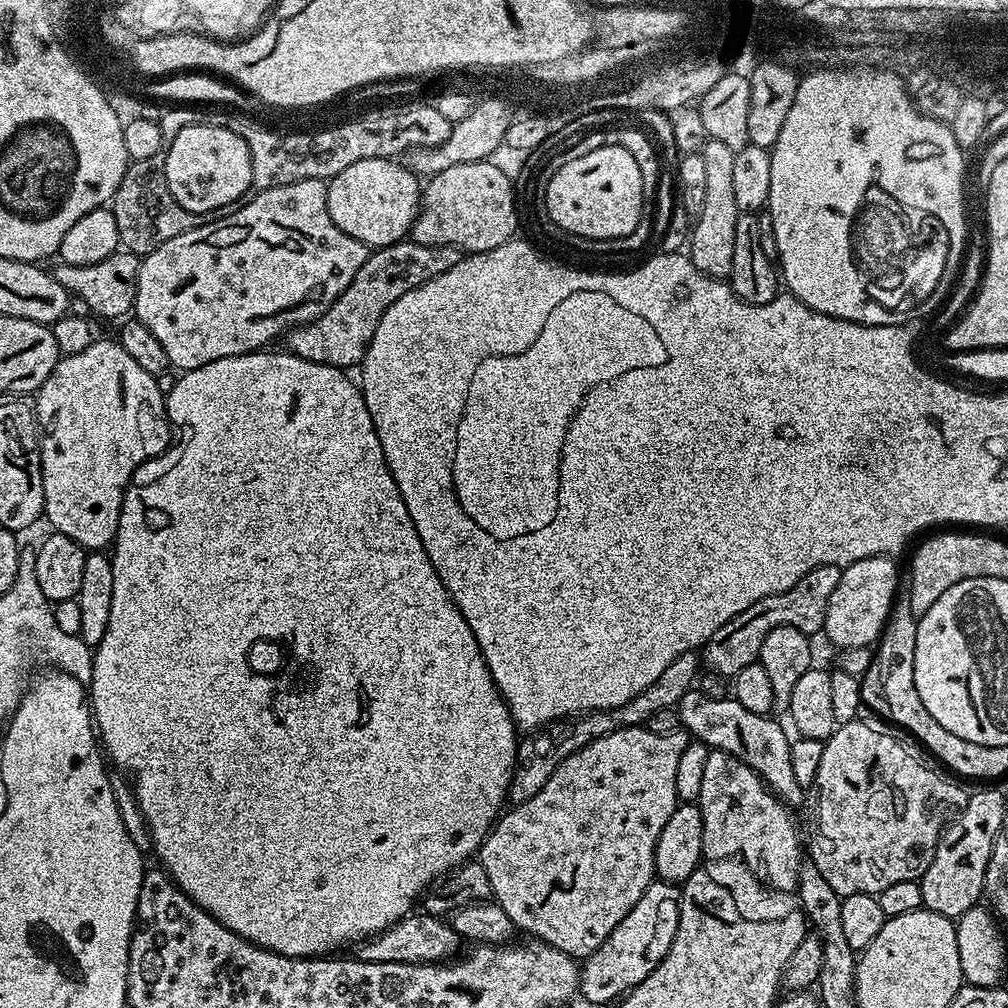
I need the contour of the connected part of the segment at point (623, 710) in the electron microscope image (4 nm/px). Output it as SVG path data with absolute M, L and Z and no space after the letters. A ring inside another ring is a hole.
M695 651L684 652L678 658L674 658L674 662L670 662L670 666L666 666L666 670L662 670L662 674L658 674L658 678L650 682L650 686L646 686L642 694L630 698L630 702L617 708L608 708L604 712L585 712L563 722L553 722L525 735L528 737L525 740L523 737L516 746L516 765L510 778L507 803L515 806L522 802L530 802L530 798L534 798L534 794L538 794L538 790L546 786L550 774L554 774L556 767L582 746L619 728L647 725L649 718L658 714L658 710L676 708L682 694L693 691L701 672L701 657Z

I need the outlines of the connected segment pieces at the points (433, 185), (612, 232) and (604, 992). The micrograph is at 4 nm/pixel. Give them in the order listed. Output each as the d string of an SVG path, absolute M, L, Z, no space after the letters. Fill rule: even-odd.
M491 159L478 162L462 162L442 170L442 174L431 177L423 185L420 198L420 211L412 223L410 239L422 246L454 246L461 253L485 252L502 246L517 235L516 232L516 196L512 193L512 180Z
M601 144L601 148L593 146L590 154L566 162L558 174L547 177L543 207L562 230L572 235L594 240L622 239L642 224L640 215L646 211L642 174L630 150L617 144Z
M654 882L646 894L638 898L634 910L630 910L630 914L626 914L626 918L614 926L614 934L610 934L610 938L606 938L606 942L602 942L602 946L598 946L598 950L583 961L579 969L578 992L581 997L584 995L592 1004L615 1001L621 994L631 992L638 982L642 982L642 978L655 970L662 958L666 958L670 942L674 942L674 934L678 934L680 906L676 892L678 888L675 884Z

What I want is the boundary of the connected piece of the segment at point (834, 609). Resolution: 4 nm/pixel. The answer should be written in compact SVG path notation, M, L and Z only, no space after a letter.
M871 556L862 558L858 562L849 564L840 573L840 581L834 589L834 594L830 594L830 606L826 606L826 622L822 629L823 635L828 635L830 643L836 650L862 646L863 648L875 645L881 637L884 625L888 623L891 614L892 603L898 596L896 591L896 564L895 559L888 556Z

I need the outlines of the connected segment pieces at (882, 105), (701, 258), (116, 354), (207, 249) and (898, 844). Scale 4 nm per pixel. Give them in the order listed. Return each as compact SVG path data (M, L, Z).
M820 66L809 71L809 76L799 77L798 94L794 94L794 106L790 106L790 114L786 114L786 122L782 126L782 134L778 134L778 142L771 151L770 162L770 192L766 209L773 215L774 238L776 239L776 255L778 257L778 272L791 295L797 296L810 310L818 310L818 314L826 314L830 318L849 320L859 324L892 324L892 316L888 312L880 312L864 292L860 292L860 280L856 280L856 268L852 268L852 260L848 260L848 216L852 216L852 208L856 208L856 200L860 200L860 192L864 192L864 184L876 176L888 192L896 192L900 200L914 202L920 196L920 184L924 180L932 180L932 184L940 184L940 176L936 172L944 172L944 184L952 184L952 168L966 168L966 152L954 138L951 127L943 120L935 120L916 109L906 88L905 81L895 71L881 70L879 67L853 67L851 70L841 70L839 67Z
M707 139L698 155L706 166L706 198L702 202L700 215L695 217L691 225L690 243L687 245L686 252L694 262L694 266L702 270L702 274L713 276L715 280L727 281L731 277L734 262L734 226L741 214L734 200L735 153L724 143Z
M96 338L81 352L61 355L50 378L34 393L34 411L42 433L39 453L46 520L86 550L107 549L115 541L124 492L136 468L170 447L166 396L159 392L156 377L146 374L115 339Z
M303 180L271 188L265 192L256 192L252 197L254 198L249 204L241 203L235 210L229 211L229 216L221 215L214 222L191 228L186 234L178 234L178 238L170 238L170 242L158 246L158 250L154 250L140 261L134 316L135 319L142 322L142 326L146 326L146 330L150 330L150 334L154 334L154 338L158 338L162 350L166 350L166 358L173 369L187 370L206 366L210 362L218 362L218 358L259 352L265 346L271 345L268 343L275 336L283 337L285 333L298 327L299 324L308 324L312 320L317 320L344 293L346 286L350 286L350 282L354 282L354 274L358 274L358 270L362 270L362 262L366 262L370 251L368 245L358 242L358 238L350 238L350 234L346 234L342 230L338 230L338 226L334 226L328 209L328 185L325 181Z
M863 719L851 720L849 724L841 724L836 731L824 741L822 750L822 762L818 765L818 774L814 785L816 792L816 813L812 820L816 825L812 828L812 856L810 863L818 866L818 874L826 878L826 883L831 886L841 898L850 894L870 894L875 896L877 892L886 890L893 882L906 882L907 880L919 880L924 871L930 866L938 847L936 840L936 820L932 817L932 808L928 803L931 800L944 800L948 796L948 784L936 772L931 772L920 760L915 760L894 737L888 732L879 732L868 724L863 724Z

